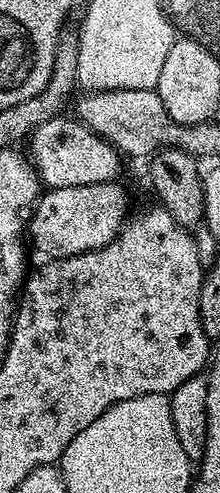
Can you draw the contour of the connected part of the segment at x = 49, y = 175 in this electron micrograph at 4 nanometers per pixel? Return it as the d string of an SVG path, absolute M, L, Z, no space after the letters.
M65 118L43 121L43 125L35 128L27 140L27 155L37 172L37 178L49 189L114 182L123 161L118 150L108 140L89 130L79 118Z

